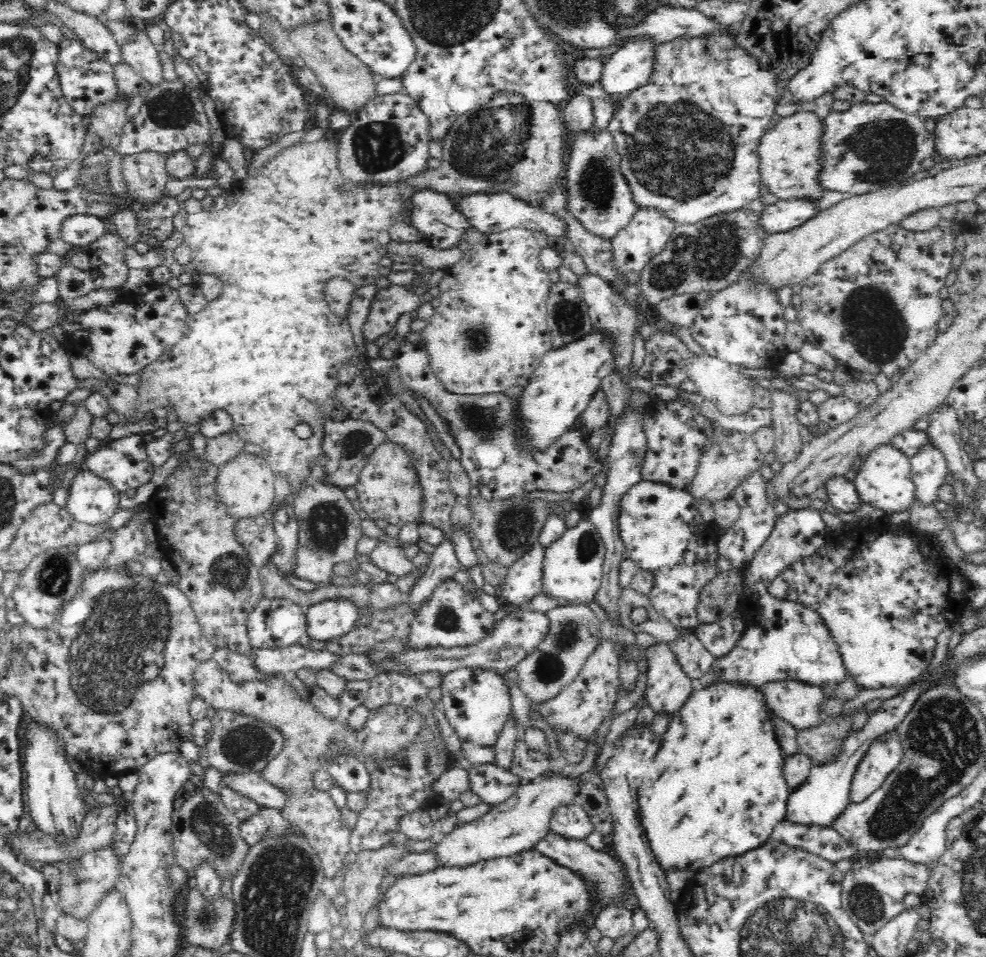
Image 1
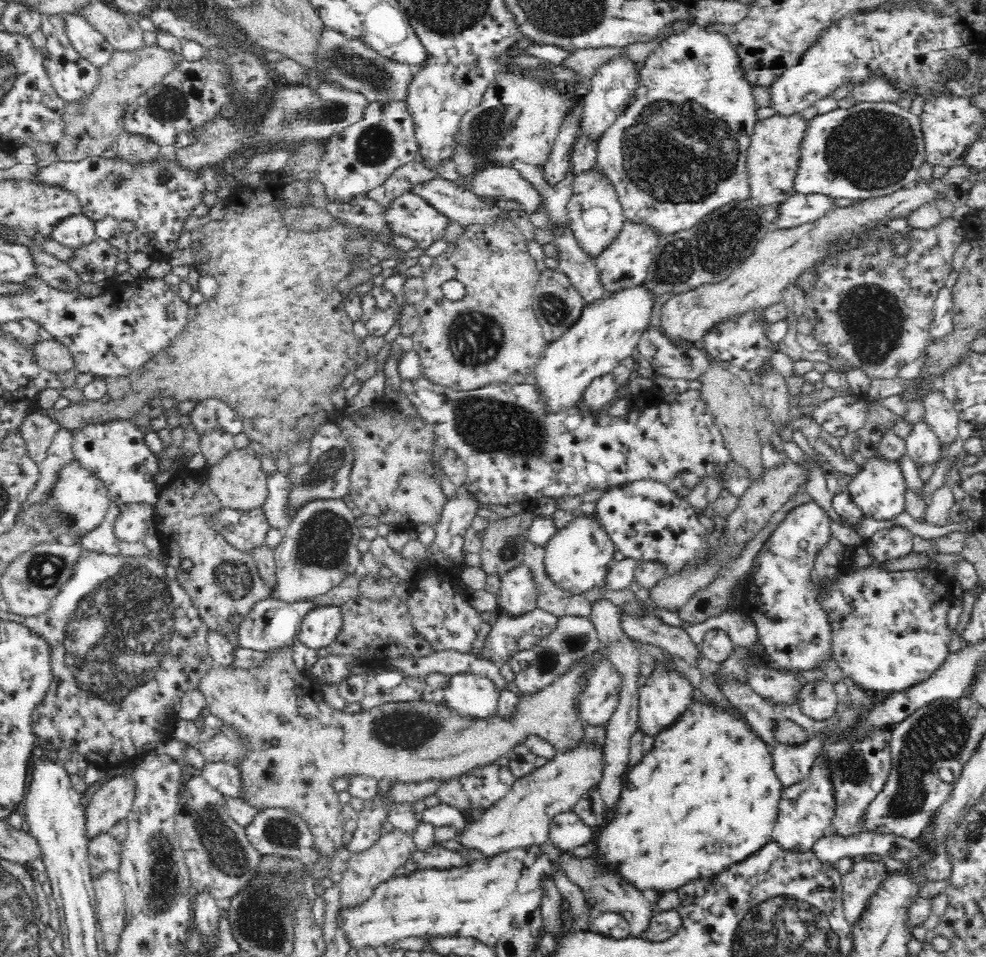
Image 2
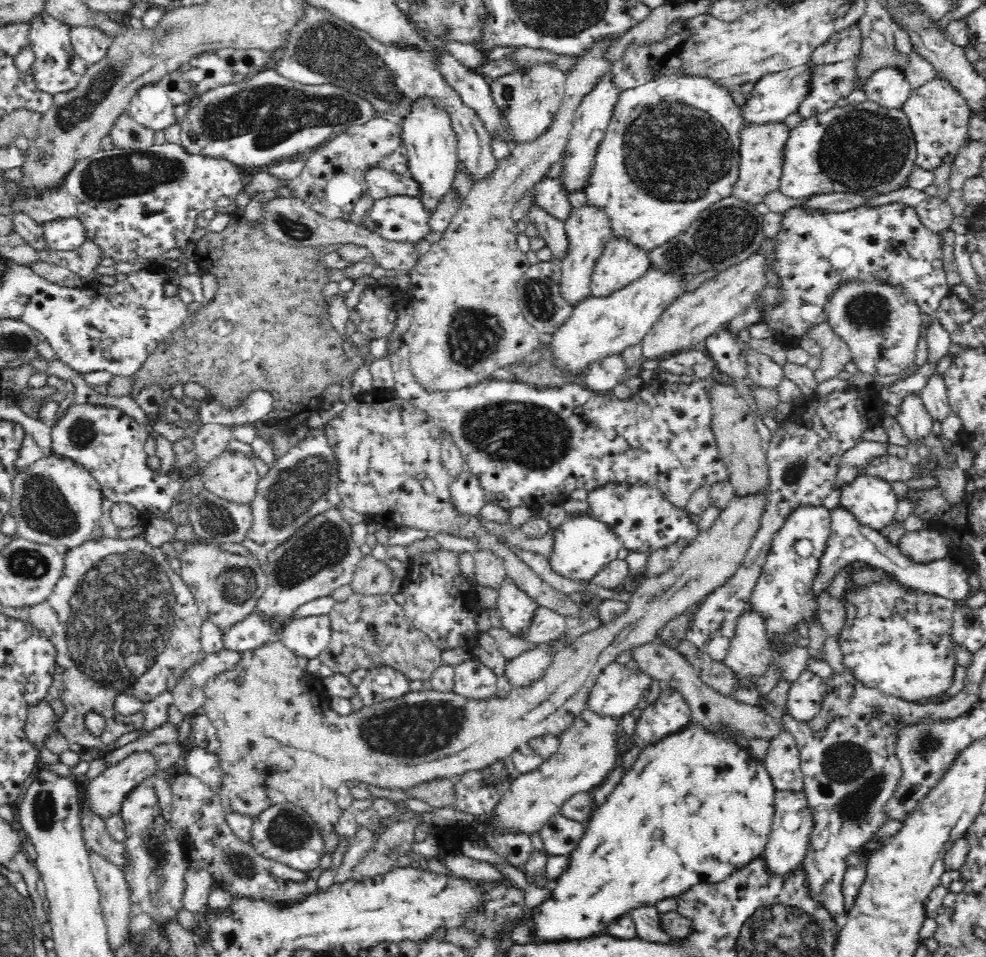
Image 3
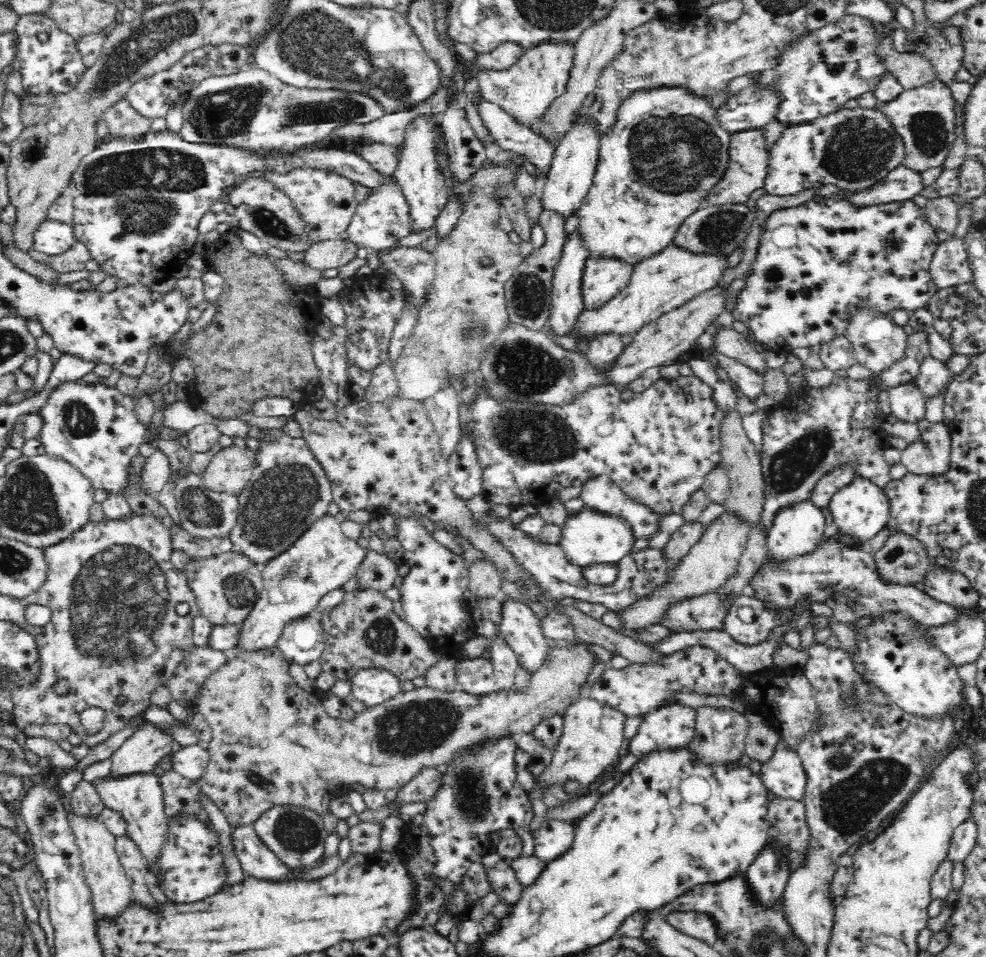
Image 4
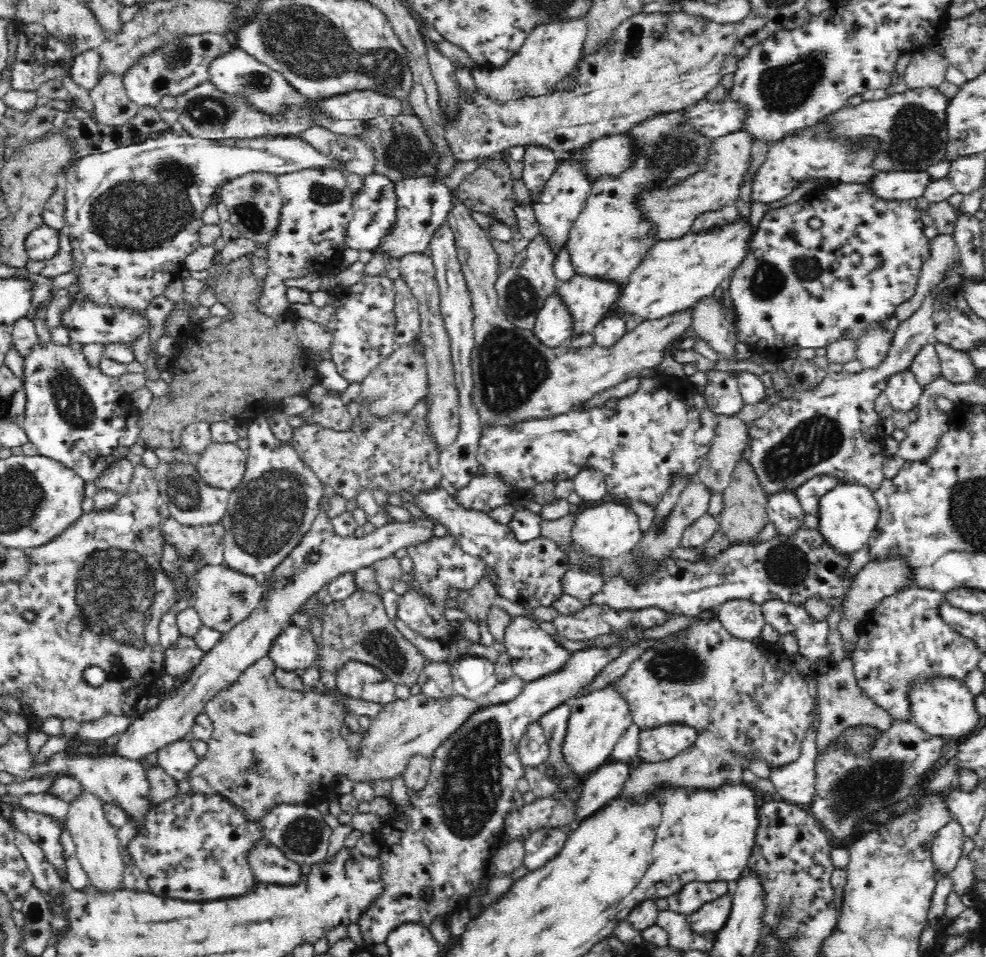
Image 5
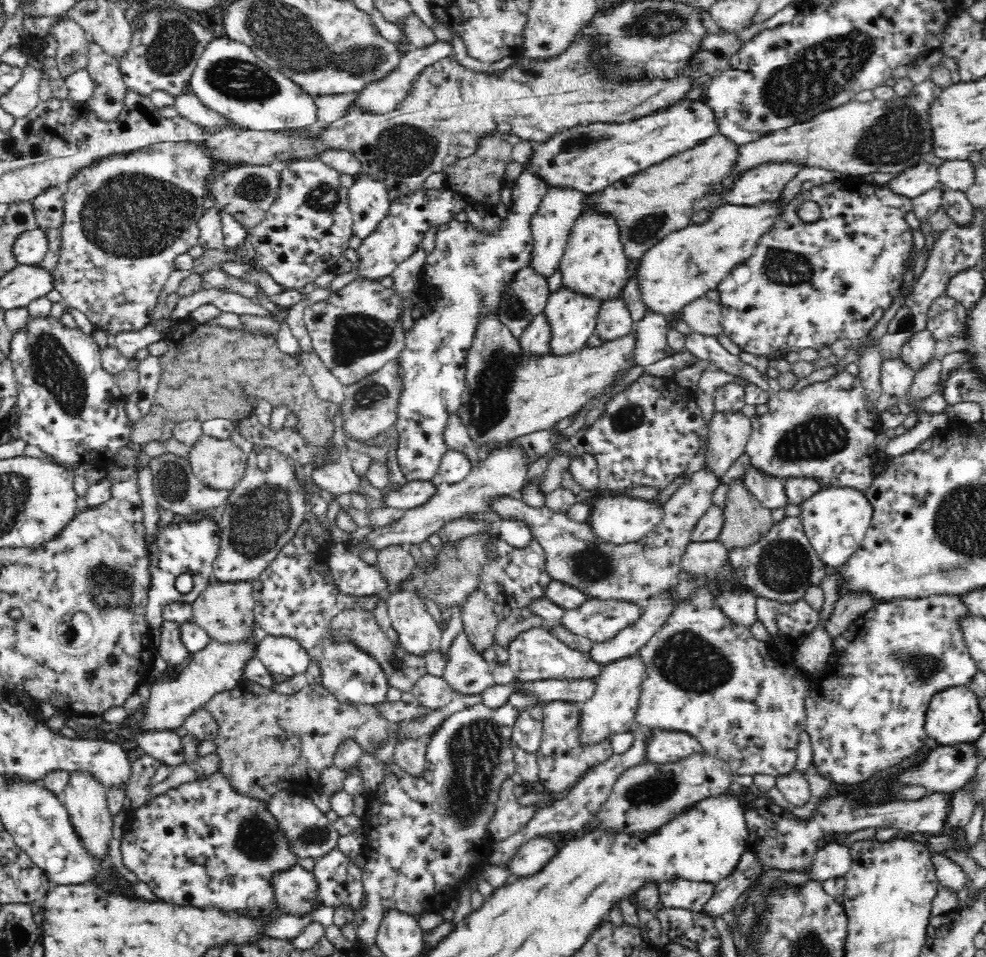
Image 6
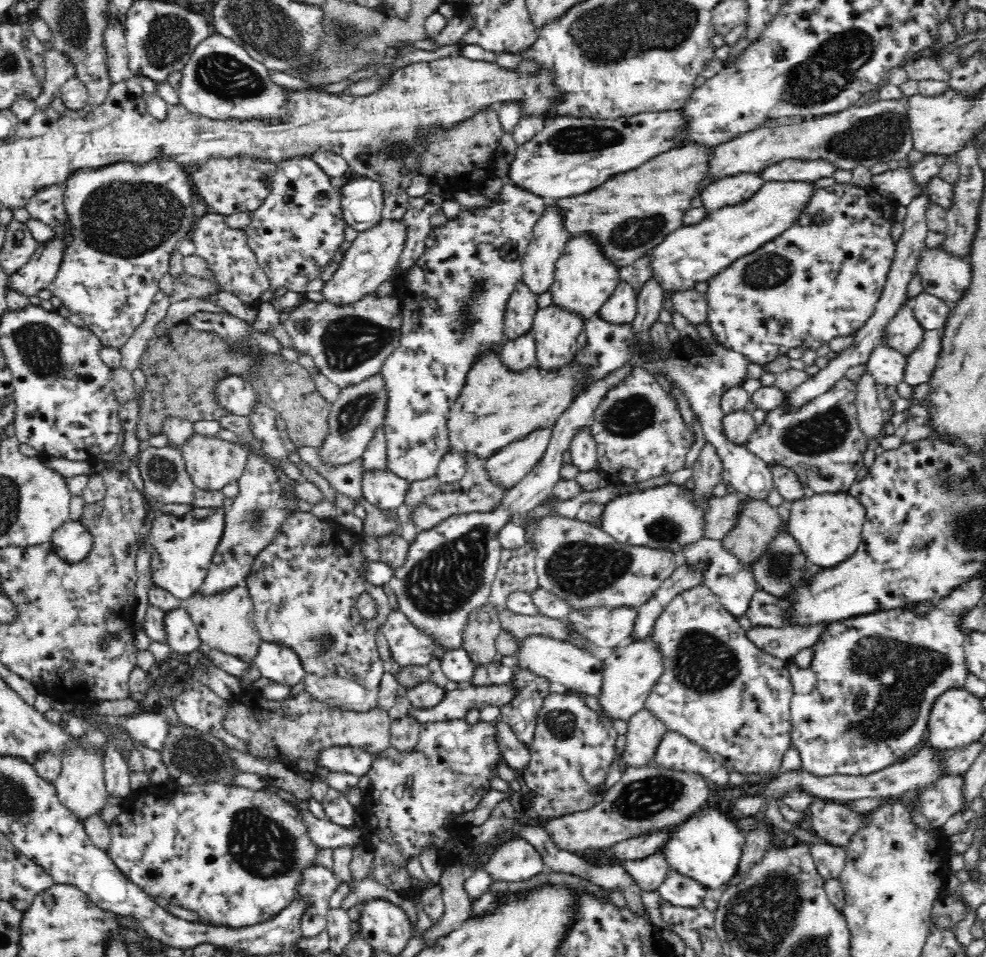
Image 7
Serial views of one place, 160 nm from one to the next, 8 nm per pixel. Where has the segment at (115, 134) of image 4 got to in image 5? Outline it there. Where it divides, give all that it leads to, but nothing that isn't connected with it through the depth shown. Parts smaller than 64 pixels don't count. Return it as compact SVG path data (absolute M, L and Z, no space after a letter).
M113 74L100 78L89 91L89 96L99 126L117 127L128 124L140 108L127 97L123 79Z

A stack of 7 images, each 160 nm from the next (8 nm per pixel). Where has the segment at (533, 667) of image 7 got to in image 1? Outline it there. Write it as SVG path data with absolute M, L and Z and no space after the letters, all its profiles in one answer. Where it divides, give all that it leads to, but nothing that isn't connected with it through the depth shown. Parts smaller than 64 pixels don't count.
M536 542L507 570L496 574L495 604L501 609L517 608L542 593L545 558L546 547Z

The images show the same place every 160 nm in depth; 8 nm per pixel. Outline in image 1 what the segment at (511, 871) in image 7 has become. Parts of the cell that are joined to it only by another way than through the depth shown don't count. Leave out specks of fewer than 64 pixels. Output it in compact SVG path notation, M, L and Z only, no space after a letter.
M576 802L558 806L550 818L549 828L551 837L561 836L581 843L596 831L586 810Z

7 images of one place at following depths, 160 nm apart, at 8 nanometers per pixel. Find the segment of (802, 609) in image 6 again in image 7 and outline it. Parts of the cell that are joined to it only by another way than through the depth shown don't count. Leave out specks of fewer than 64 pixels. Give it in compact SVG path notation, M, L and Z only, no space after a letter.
M757 590L746 615L752 627L786 628L794 625L793 614L790 613L794 604L796 601L790 597L775 597Z

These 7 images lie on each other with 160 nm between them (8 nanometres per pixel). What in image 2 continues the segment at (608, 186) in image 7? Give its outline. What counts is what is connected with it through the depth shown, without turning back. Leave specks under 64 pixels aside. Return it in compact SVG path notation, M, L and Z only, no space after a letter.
M801 113L775 114L758 120L748 150L747 167L751 198L761 206L784 202L797 193L794 182L802 162L802 142L807 136L808 122Z

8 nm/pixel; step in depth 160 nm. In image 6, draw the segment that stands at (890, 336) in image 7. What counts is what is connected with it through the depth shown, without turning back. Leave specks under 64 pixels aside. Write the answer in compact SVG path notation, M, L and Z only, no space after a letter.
M927 329L916 334L911 342L902 348L902 361L915 373L923 370L935 358L936 340Z

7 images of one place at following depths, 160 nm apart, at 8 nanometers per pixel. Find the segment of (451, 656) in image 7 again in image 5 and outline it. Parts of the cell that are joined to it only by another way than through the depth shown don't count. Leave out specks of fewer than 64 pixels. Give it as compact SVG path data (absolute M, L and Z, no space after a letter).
M461 655L451 663L453 690L455 694L470 700L484 699L497 685L495 664L477 655Z

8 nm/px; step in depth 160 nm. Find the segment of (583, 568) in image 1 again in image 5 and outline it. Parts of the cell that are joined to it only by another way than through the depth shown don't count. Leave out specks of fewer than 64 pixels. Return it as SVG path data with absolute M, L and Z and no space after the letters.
M610 502L595 504L594 507L576 509L573 527L571 528L571 544L578 553L597 561L612 561L624 556L636 548L642 536L638 515L630 507Z

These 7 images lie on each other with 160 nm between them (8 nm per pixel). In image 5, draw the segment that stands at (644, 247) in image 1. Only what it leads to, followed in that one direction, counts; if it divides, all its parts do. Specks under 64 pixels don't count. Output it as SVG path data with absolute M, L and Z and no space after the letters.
M575 273L568 281L560 282L555 290L560 290L562 298L574 315L575 335L590 333L598 323L612 313L612 308L623 289L622 284L597 275Z

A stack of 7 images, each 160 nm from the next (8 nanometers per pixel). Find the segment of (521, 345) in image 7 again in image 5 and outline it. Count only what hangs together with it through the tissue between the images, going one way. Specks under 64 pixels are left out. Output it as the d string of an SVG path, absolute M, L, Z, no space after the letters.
M560 290L552 291L536 316L535 334L550 348L565 346L575 335L574 315Z

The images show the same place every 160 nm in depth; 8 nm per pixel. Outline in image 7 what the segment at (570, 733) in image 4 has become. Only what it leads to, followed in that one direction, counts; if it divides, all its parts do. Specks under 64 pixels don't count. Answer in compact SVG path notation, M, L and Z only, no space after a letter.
M649 638L614 648L611 655L601 664L603 679L598 704L603 718L607 718L610 722L614 720L628 722L634 714L645 708L646 699L662 671L661 654Z

